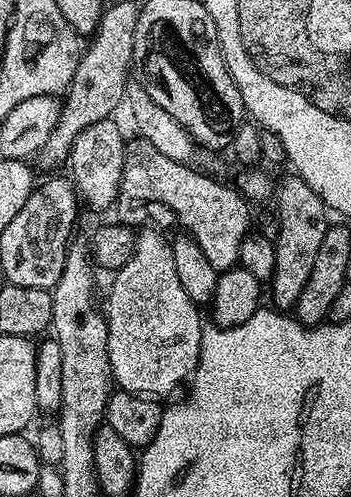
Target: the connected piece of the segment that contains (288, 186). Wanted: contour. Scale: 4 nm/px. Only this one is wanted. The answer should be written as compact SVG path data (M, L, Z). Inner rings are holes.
M289 174L284 181L279 181L274 192L276 200L276 225L278 234L274 241L276 245L276 257L274 258L274 274L270 281L272 287L271 303L280 310L295 309L298 302L298 294L302 294L306 282L310 282L310 269L318 255L318 249L322 246L322 238L326 238L326 230L330 226L329 209L324 207L322 198L312 195L312 191L306 186L301 176Z

